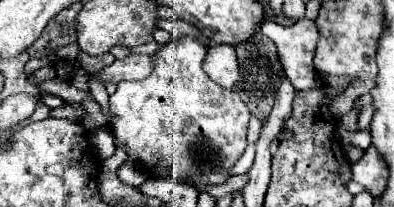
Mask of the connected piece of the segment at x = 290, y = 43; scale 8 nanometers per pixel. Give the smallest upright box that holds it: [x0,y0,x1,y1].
[259,18,321,90]

